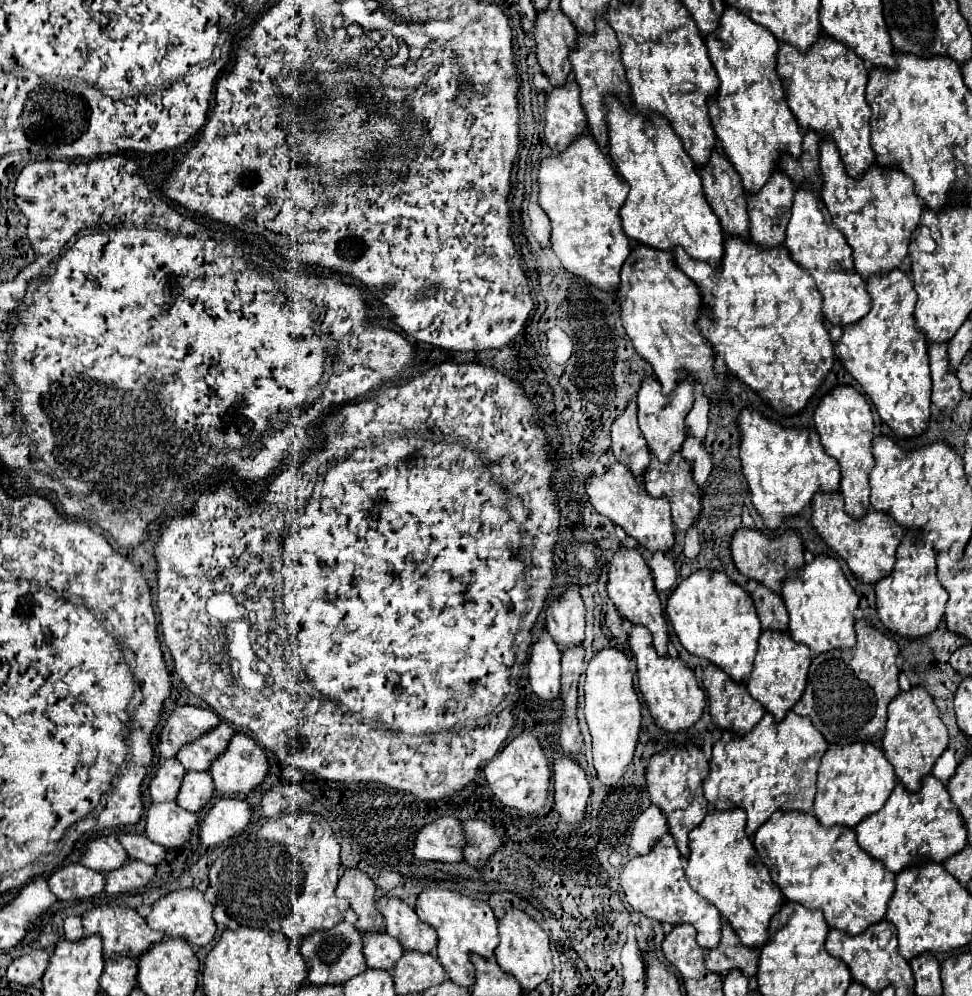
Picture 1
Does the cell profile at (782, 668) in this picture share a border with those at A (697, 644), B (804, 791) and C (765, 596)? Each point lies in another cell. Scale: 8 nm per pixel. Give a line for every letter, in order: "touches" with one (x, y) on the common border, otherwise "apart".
A: touches (755, 654)
B: touches (775, 718)
C: touches (775, 629)

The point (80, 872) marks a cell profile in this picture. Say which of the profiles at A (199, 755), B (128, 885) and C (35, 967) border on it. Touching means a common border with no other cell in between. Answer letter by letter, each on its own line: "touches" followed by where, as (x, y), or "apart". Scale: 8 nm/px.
A: apart
B: touches (104, 881)
C: apart

